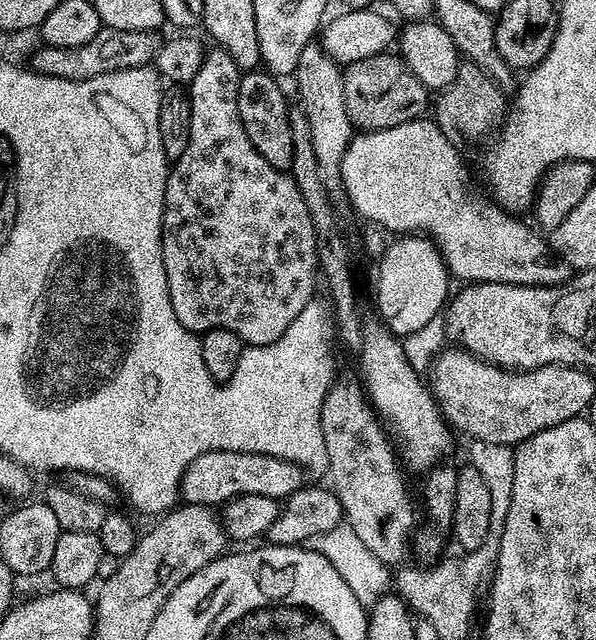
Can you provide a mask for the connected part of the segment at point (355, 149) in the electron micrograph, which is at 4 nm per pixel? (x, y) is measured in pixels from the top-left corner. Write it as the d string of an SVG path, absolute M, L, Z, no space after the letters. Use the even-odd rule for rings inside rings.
M420 118L410 120L401 126L393 126L392 128L382 128L376 132L364 131L362 134L355 134L345 150L344 160L340 164L340 178L342 180L342 191L347 191L347 196L351 199L351 204L367 219L372 225L378 226L380 229L386 230L391 234L422 234L430 239L431 243L438 248L439 253L443 256L443 263L447 266L447 271L452 277L455 276L459 282L478 282L481 284L524 284L525 286L537 286L538 288L552 288L558 284L566 284L572 279L573 269L571 265L566 264L559 253L546 239L543 240L538 236L540 233L536 231L530 223L522 224L522 219L516 215L500 208L494 200L486 195L474 196L471 188L467 185L467 168L463 165L460 149L449 142L449 138L445 138L445 134L441 134L441 130L436 126L434 119Z

